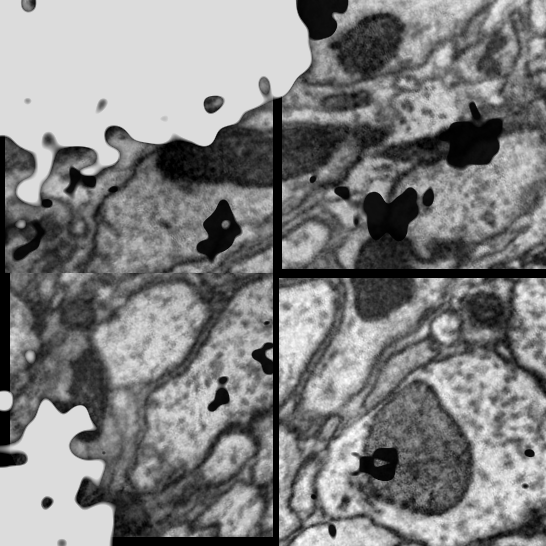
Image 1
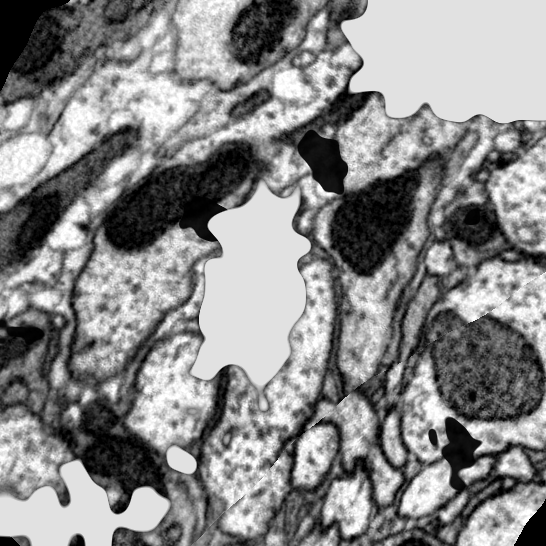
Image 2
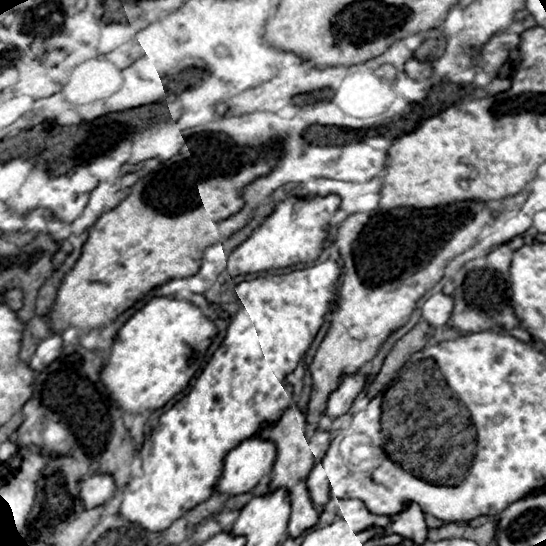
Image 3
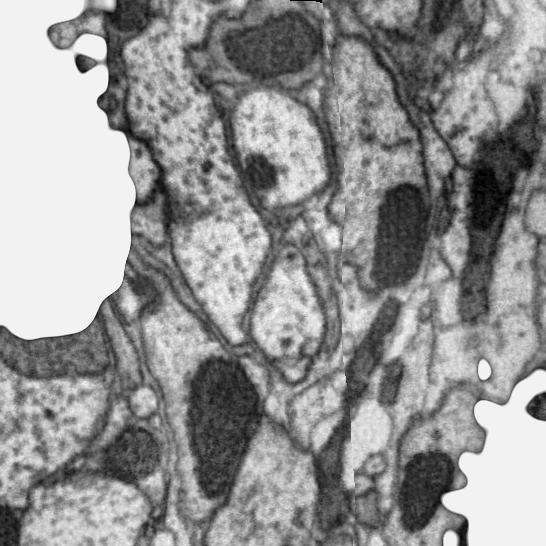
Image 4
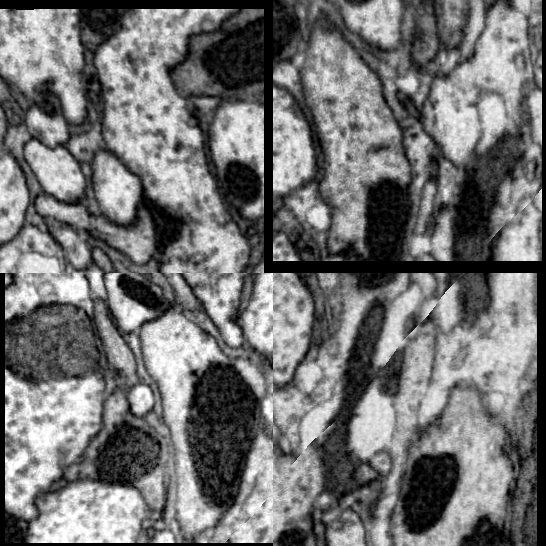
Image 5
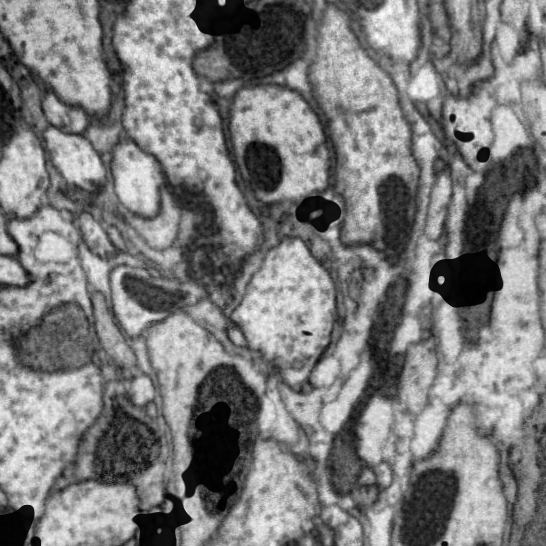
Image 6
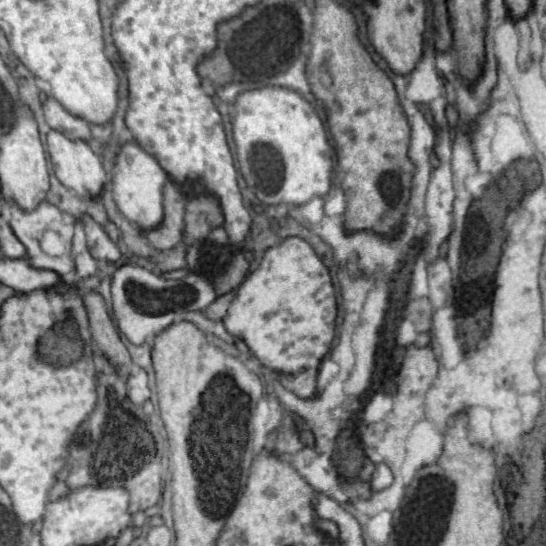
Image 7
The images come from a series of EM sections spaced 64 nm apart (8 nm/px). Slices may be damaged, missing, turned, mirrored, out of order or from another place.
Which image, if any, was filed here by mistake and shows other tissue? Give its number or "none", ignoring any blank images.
none

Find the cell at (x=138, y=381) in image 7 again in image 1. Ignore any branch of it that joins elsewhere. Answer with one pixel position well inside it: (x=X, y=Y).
(x=445, y=330)

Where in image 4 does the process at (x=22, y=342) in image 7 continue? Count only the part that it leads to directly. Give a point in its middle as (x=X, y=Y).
(x=4, y=431)

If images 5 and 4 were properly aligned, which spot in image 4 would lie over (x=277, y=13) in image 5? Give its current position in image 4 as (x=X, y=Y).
(x=299, y=27)

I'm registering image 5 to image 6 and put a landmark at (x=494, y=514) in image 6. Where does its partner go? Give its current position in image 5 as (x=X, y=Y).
(x=492, y=505)

